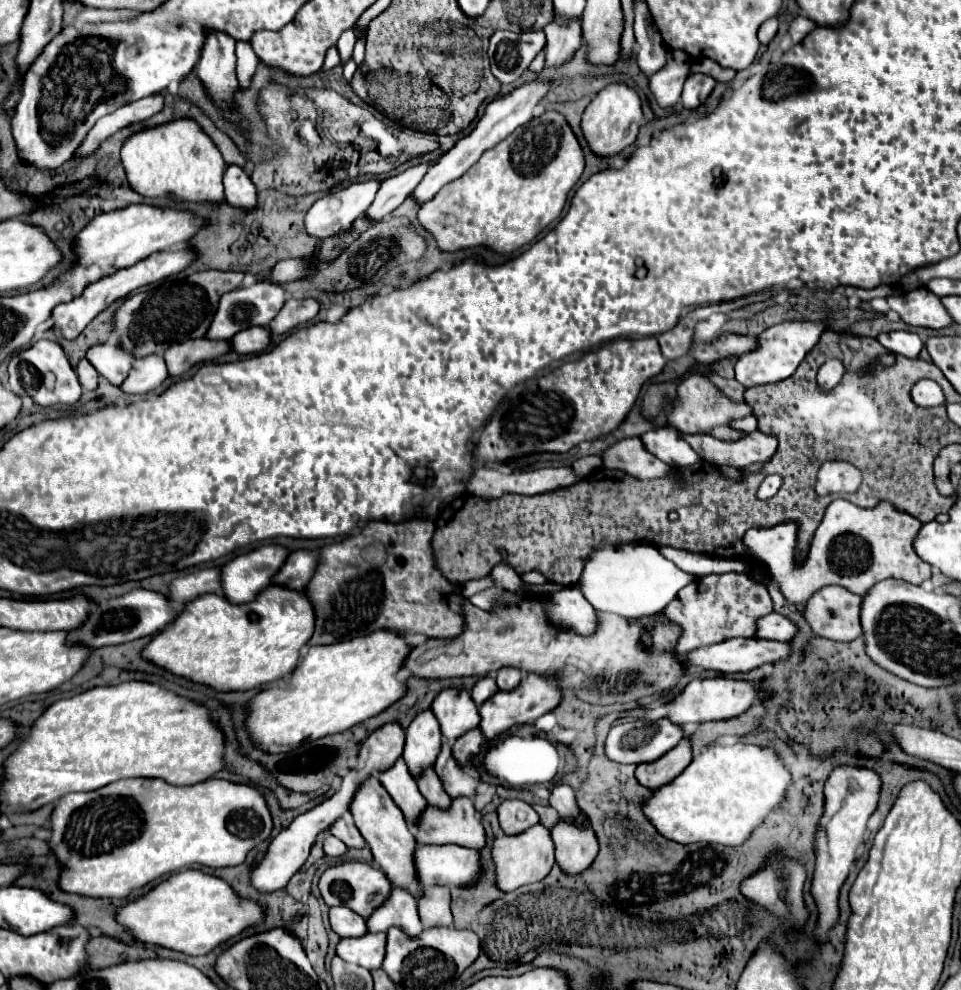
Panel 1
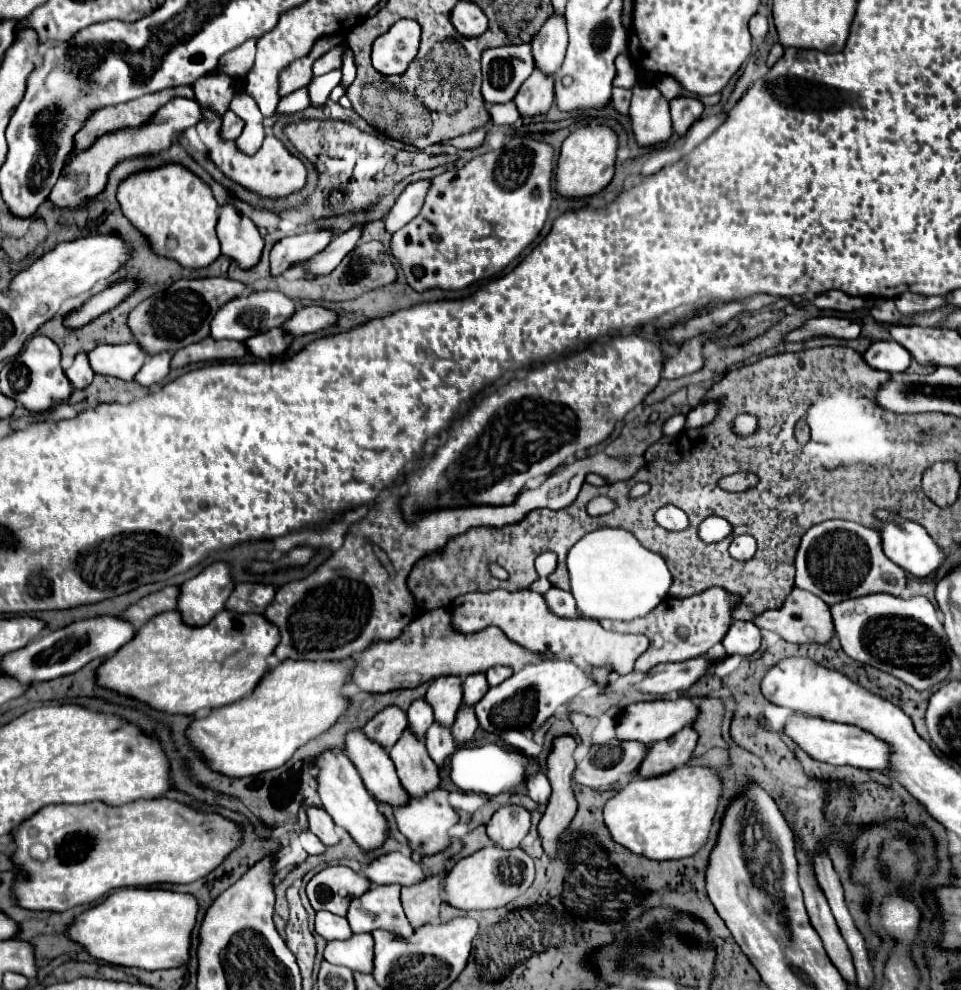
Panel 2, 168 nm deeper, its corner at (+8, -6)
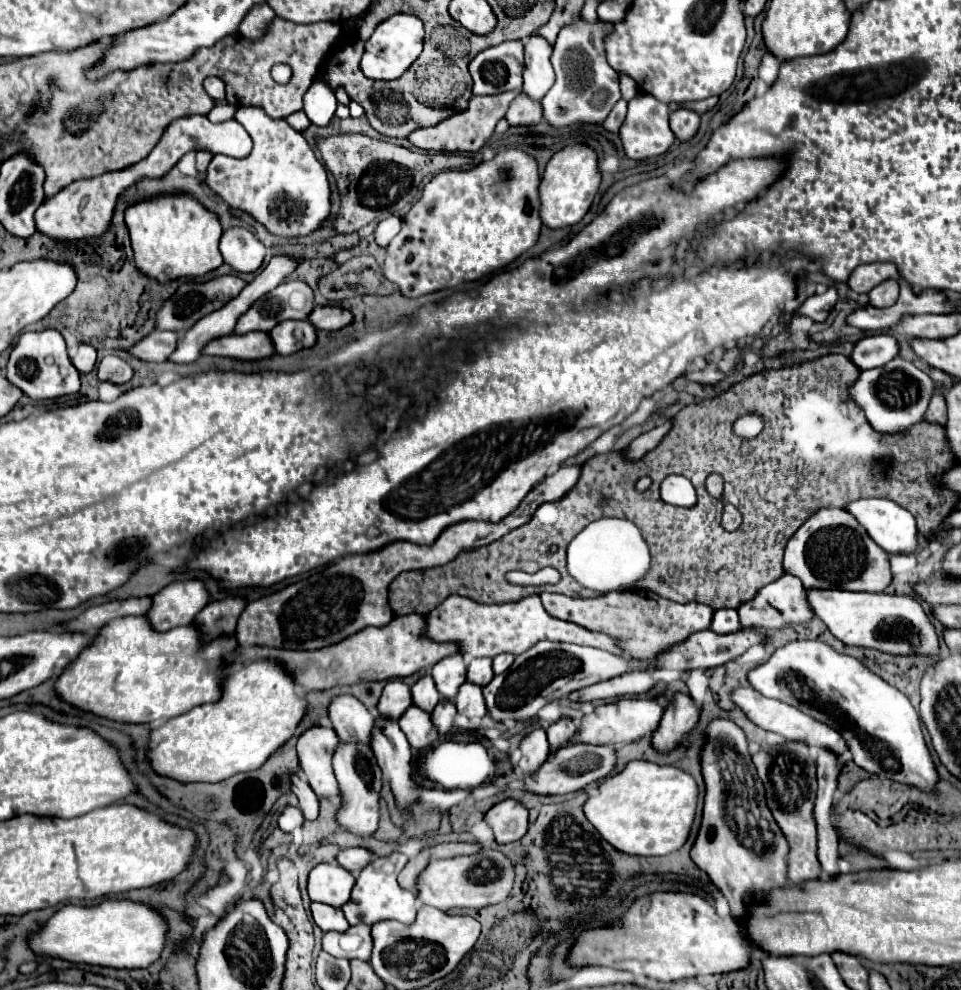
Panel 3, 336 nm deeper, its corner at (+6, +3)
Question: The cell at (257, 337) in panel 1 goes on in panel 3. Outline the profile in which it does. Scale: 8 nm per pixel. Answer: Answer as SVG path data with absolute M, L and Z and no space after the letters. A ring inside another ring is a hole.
M286 320L280 326L274 326L270 336L276 352L282 356L290 356L316 344L316 328L308 320Z

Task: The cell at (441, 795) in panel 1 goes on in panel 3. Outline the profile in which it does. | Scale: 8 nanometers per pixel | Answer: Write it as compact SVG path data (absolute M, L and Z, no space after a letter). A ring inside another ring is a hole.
M414 704L398 718L398 724L414 752L424 752L434 744L434 740L438 740L438 730L434 730L432 714Z

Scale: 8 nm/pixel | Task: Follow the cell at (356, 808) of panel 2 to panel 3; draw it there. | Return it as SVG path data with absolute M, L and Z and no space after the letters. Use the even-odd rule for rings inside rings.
M312 726L298 738L298 760L310 788L320 798L340 796L338 782L332 770L332 754L338 746L338 736L330 726Z

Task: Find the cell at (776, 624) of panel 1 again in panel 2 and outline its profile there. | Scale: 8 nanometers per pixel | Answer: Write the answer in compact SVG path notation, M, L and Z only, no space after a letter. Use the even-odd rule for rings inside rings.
M734 621L722 641L722 647L728 655L752 655L760 649L760 643L760 629L752 621Z

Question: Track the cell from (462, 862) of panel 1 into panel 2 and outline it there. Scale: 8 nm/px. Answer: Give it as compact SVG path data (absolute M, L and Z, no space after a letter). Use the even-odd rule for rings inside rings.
M386 853L380 855L376 861L372 861L364 875L378 885L390 885L390 883L398 883L398 885L412 885L412 883L420 883L420 879L426 879L428 873L424 871L420 861L414 861L412 857L406 857L402 853Z

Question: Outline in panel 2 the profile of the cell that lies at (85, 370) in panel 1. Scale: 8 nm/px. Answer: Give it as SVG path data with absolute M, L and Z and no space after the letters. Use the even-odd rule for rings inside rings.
M78 353L72 367L66 371L66 377L70 379L70 383L76 387L76 389L84 389L92 383L92 377L94 377L94 371L90 369L88 365L88 357L86 353Z

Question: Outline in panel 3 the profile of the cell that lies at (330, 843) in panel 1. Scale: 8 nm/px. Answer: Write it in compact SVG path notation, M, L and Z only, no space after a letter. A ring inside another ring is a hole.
M284 806L282 812L278 814L278 820L276 820L276 822L278 822L278 828L280 828L280 830L284 830L284 832L292 832L294 828L302 826L304 816L300 814L298 808L294 808L294 806Z

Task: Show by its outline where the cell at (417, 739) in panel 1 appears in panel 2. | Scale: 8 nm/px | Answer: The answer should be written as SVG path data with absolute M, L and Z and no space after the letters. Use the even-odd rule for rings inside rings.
M418 699L410 705L408 709L408 727L410 731L418 737L418 739L424 739L428 727L434 723L434 715L432 715L432 707L424 701L424 699Z

